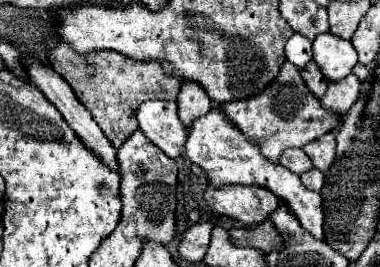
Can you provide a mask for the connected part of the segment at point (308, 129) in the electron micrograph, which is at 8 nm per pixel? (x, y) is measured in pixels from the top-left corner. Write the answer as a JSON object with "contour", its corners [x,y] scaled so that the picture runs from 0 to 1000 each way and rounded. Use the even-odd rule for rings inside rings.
{"contour":[[[761,228],[739,243],[734,281],[687,348],[655,371],[592,386],[582,393],[582,408],[603,423],[603,446],[613,446],[613,461],[645,506],[655,506],[655,521],[671,543],[687,543],[687,566],[697,566],[697,581],[713,603],[734,603],[734,581],[745,558],[803,551],[824,521],[887,483],[887,468],[903,446],[845,393],[845,378],[808,333],[782,251],[766,243]]]}

